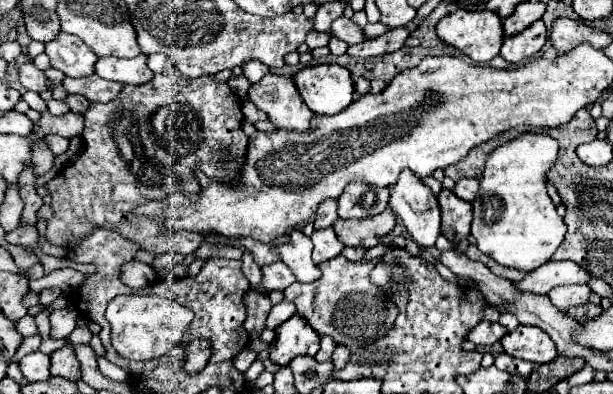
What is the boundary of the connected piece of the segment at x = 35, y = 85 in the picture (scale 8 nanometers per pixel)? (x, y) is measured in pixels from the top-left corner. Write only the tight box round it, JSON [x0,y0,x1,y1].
[18,59,48,94]

